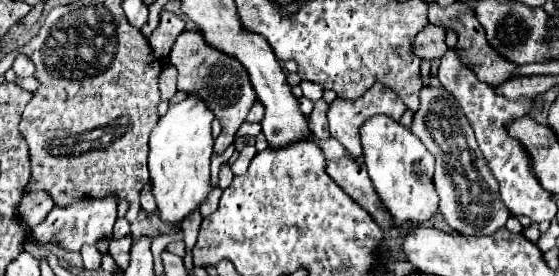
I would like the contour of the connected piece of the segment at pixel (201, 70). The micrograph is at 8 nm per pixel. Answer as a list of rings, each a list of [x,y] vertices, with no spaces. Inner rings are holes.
[[[191,30],[191,32],[183,32],[177,40],[175,46],[169,54],[169,62],[179,70],[179,80],[177,80],[177,88],[185,94],[197,96],[199,100],[203,100],[207,104],[207,108],[217,116],[217,120],[221,122],[221,134],[217,136],[217,152],[223,154],[225,148],[233,142],[235,132],[239,130],[239,126],[247,120],[247,114],[251,110],[251,106],[257,100],[257,94],[251,86],[249,74],[243,68],[243,64],[239,64],[237,58],[227,56],[225,52],[209,46],[201,34],[201,30]]]

